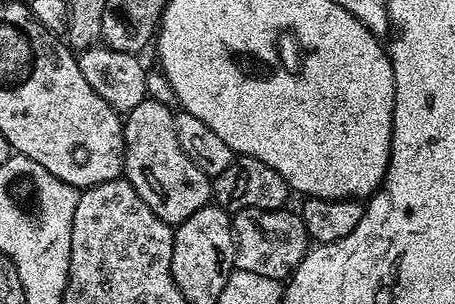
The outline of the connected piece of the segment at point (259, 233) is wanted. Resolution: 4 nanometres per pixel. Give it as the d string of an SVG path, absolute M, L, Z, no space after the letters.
M241 209L234 212L235 266L249 273L261 273L261 277L273 277L283 281L294 271L295 266L307 256L309 240L302 214L265 209Z

